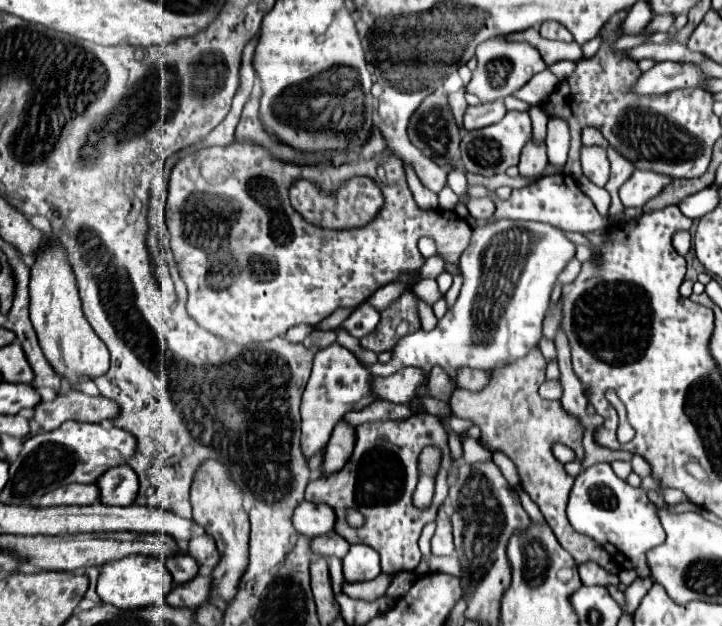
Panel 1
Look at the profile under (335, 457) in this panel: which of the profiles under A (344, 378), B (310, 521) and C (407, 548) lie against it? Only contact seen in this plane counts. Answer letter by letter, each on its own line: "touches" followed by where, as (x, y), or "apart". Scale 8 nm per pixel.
A: touches (331, 433)
B: apart
C: touches (350, 454)

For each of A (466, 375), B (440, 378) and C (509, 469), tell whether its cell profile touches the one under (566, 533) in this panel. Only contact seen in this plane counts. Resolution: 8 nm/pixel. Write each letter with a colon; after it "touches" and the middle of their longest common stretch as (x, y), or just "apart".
A: touches (475, 390)
B: touches (452, 394)
C: touches (513, 462)

